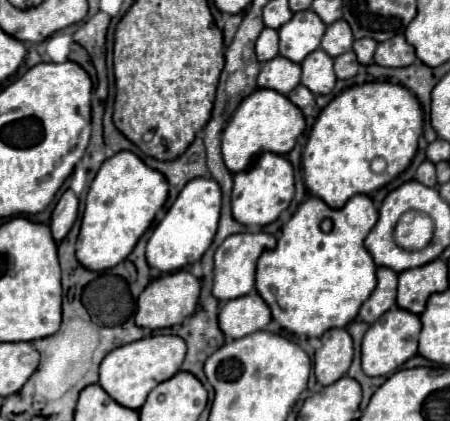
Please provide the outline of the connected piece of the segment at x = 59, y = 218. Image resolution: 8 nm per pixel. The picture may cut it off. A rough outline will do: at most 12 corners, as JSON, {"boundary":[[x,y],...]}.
{"boundary":[[67,190],[51,214],[55,242],[69,234],[77,220],[79,200]]}

